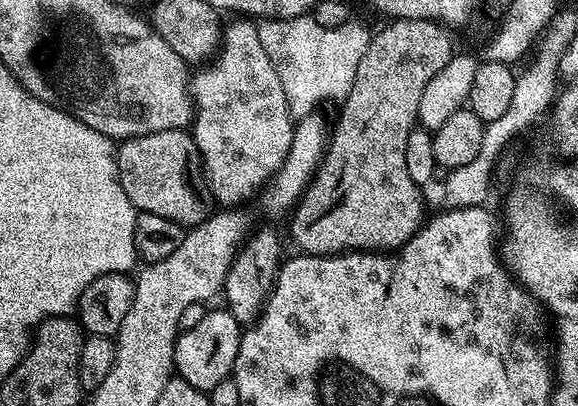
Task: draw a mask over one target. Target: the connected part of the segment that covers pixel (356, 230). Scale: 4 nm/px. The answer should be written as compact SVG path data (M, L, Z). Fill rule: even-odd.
M401 17L399 19L389 20L387 24L388 26L385 29L375 30L372 33L372 42L366 47L366 55L362 55L362 60L358 62L358 75L354 75L354 83L350 87L348 94L343 97L342 104L339 106L341 108L340 118L336 121L336 129L334 125L334 128L331 130L327 146L324 150L324 157L320 160L320 166L316 169L316 174L313 175L312 182L306 186L304 193L291 210L292 237L296 240L296 245L300 248L297 250L301 254L311 255L313 257L326 257L349 251L395 251L400 246L406 244L419 231L421 225L426 220L426 214L424 214L424 197L420 194L420 191L422 191L421 186L410 179L410 174L406 169L407 137L409 130L417 124L418 99L422 99L422 90L426 88L426 83L434 75L438 75L438 71L442 71L442 67L446 67L446 63L450 63L450 59L454 56L452 37L448 34L451 32L438 21Z

